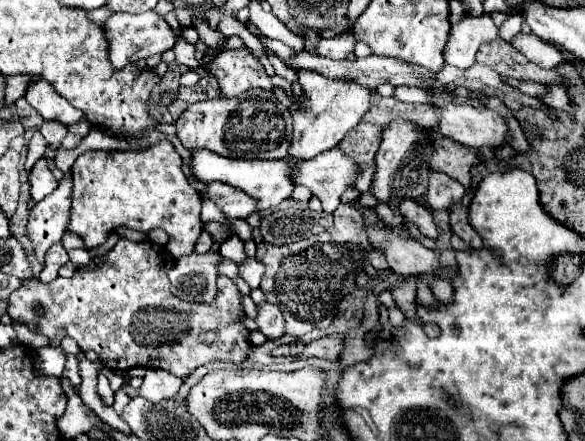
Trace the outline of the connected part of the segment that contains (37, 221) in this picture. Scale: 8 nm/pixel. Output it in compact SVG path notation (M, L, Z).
M63 174L59 188L37 202L29 214L27 238L33 242L33 252L41 266L45 264L45 252L57 244L67 232L67 218L71 210L71 174Z

